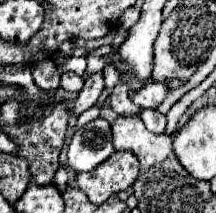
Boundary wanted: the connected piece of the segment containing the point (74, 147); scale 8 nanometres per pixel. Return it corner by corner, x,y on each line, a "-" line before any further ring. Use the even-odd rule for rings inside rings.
95,119
75,131
69,143
69,167
77,173
91,171
115,153
111,143
111,125
105,119

